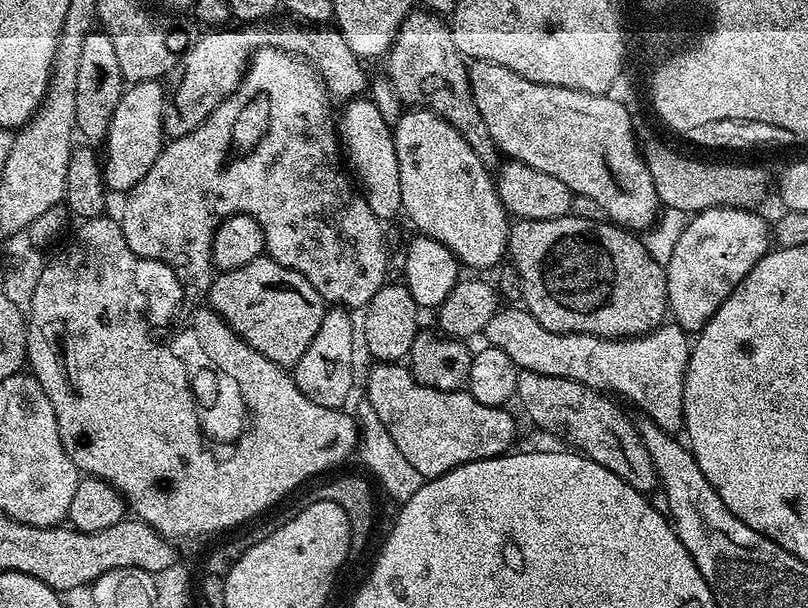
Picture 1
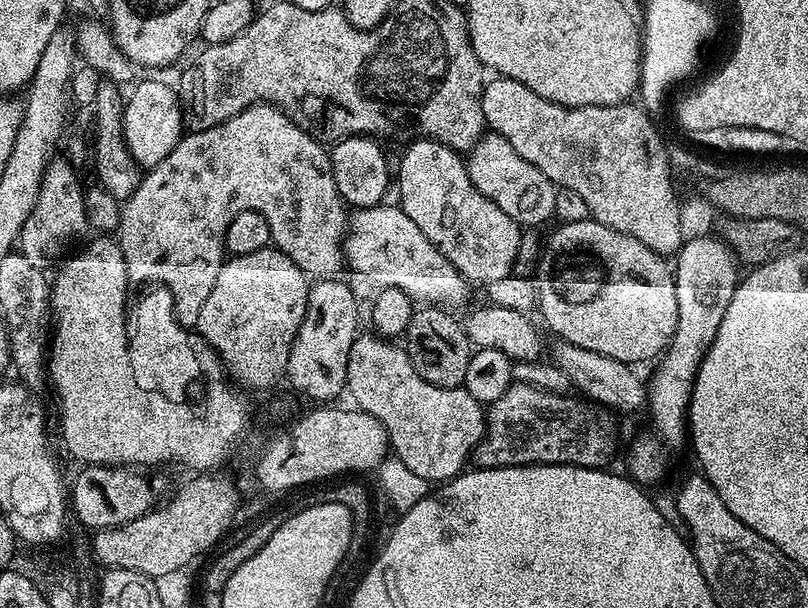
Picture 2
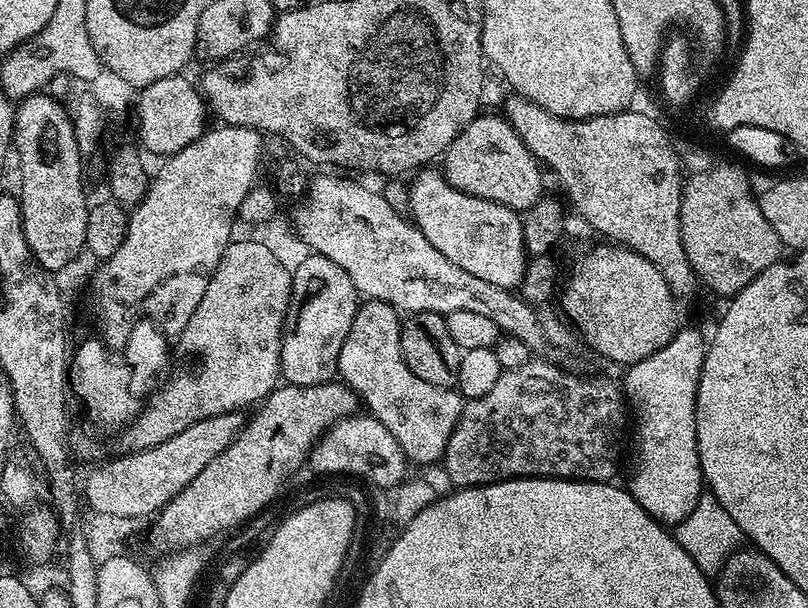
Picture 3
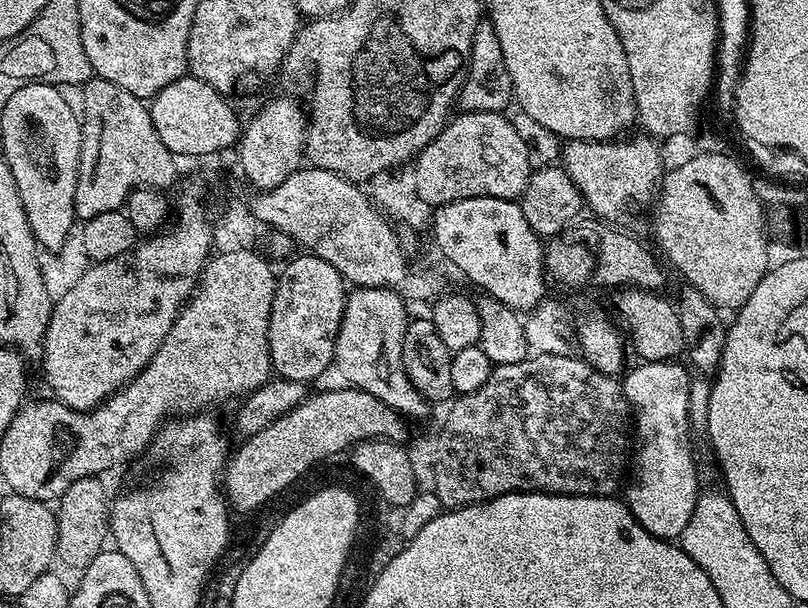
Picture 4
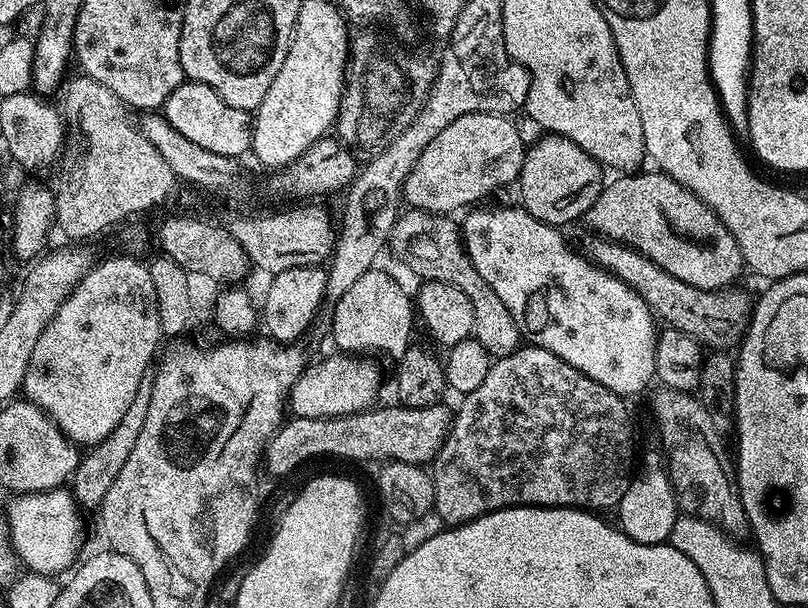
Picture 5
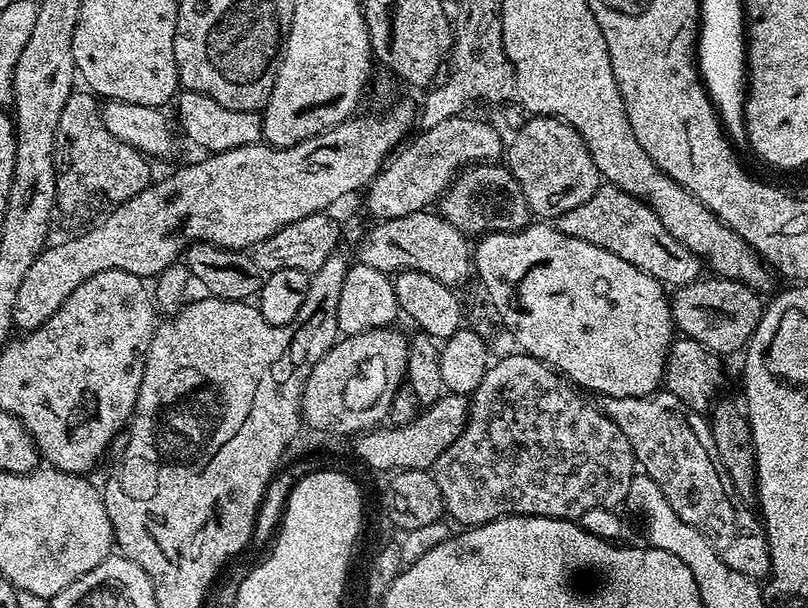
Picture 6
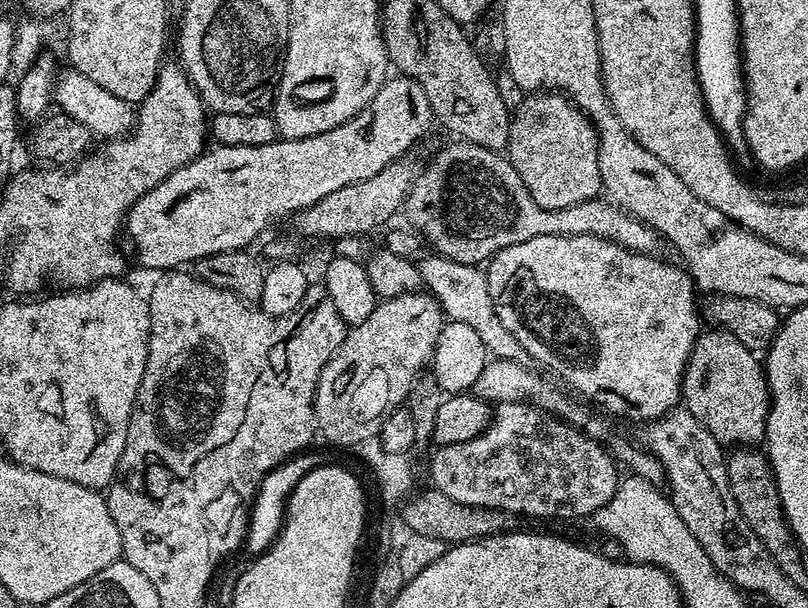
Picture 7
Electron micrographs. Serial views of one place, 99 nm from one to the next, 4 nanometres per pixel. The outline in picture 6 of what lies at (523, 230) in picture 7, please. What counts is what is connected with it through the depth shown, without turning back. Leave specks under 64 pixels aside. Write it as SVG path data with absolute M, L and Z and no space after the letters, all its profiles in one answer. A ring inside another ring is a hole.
M500 162L469 164L461 170L440 197L438 212L468 238L487 236L489 232L520 232L534 220L522 186ZM601 183L600 189L590 194L582 206L574 206L574 210L566 210L566 214L555 217L554 227L562 234L570 234L570 238L582 238L582 242L590 242L594 246L602 246L602 250L610 250L610 254L618 254L622 262L638 266L638 270L650 274L665 286L683 286L701 279L700 257L682 246L682 242L678 242L662 222L658 222L658 214L654 214L649 204L618 190L613 184Z

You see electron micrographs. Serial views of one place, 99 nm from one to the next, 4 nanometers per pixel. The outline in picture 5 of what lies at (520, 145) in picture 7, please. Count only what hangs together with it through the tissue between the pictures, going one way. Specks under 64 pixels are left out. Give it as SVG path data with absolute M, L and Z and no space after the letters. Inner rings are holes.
M555 134L541 135L524 154L518 177L519 203L544 224L565 226L579 216L581 219L598 198L602 187L600 172L601 165L577 144L570 142L570 138Z

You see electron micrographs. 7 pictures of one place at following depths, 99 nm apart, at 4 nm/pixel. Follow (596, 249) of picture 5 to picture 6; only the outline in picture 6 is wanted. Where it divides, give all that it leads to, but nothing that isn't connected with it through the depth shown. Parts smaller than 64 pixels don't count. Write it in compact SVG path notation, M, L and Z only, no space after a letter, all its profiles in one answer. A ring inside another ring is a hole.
M701 278L677 287L671 293L672 322L687 339L717 354L747 349L748 340L760 321L762 300L755 288L747 288L737 280Z

